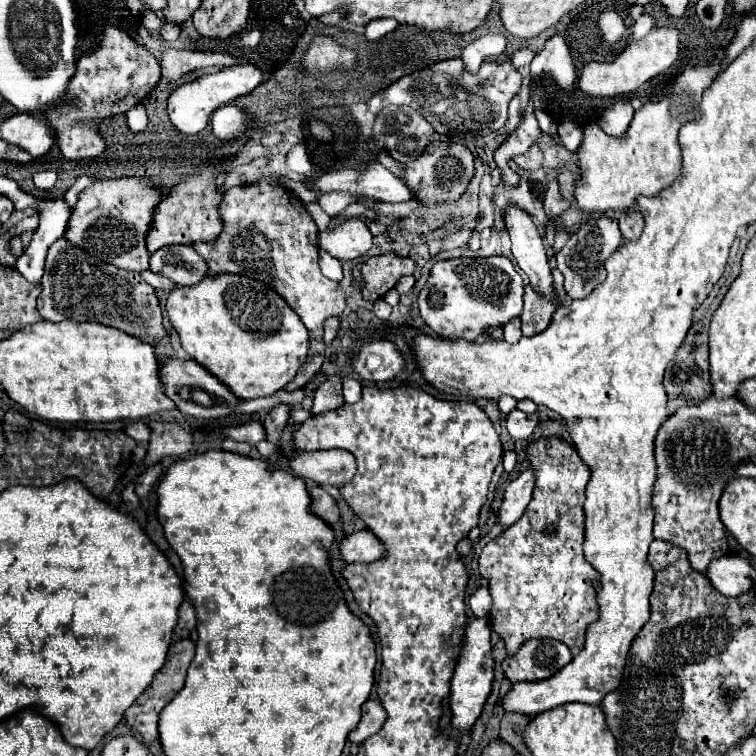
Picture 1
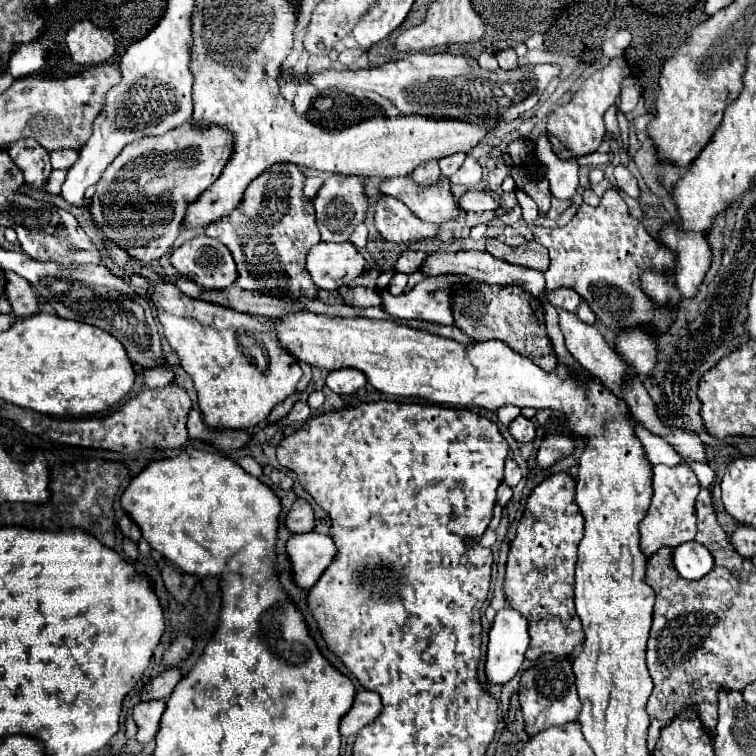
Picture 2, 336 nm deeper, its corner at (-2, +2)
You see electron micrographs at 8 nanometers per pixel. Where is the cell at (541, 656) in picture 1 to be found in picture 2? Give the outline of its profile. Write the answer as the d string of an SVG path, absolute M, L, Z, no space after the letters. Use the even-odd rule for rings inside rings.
M544 657L538 659L528 671L524 671L520 681L520 705L526 723L526 733L532 737L552 725L564 725L570 721L578 721L582 703L576 695L572 665L566 659Z

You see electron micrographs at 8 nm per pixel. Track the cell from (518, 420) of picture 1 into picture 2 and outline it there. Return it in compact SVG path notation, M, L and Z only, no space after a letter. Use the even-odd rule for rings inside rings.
M518 415L518 417L508 425L508 431L510 431L510 435L512 435L516 441L520 441L520 443L530 443L530 441L536 439L536 425L534 425L530 419L522 417L522 415Z

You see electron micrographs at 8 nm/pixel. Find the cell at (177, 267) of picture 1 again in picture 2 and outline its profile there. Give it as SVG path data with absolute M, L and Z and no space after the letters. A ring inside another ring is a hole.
M208 235L186 241L170 255L170 263L184 277L206 289L228 289L238 277L228 247Z

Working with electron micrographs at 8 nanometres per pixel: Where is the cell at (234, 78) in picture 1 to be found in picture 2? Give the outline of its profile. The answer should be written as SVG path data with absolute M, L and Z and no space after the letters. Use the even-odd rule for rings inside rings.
M410 53L406 59L390 61L380 67L360 69L360 71L336 71L328 69L316 75L296 77L294 73L280 75L280 87L286 83L304 83L310 81L318 91L326 91L330 87L346 89L358 87L364 91L374 91L386 99L390 99L402 115L438 115L438 117L454 117L454 119L498 119L512 121L522 113L532 109L546 85L560 75L560 65L544 63L544 65L526 65L512 71L486 71L476 59L451 55L450 53Z

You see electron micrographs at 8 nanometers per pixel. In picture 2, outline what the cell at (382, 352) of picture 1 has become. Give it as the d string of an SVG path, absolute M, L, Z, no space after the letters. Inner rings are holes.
M342 369L342 371L332 371L326 377L326 385L338 393L338 395L352 395L360 387L366 385L366 379L360 371L356 369Z

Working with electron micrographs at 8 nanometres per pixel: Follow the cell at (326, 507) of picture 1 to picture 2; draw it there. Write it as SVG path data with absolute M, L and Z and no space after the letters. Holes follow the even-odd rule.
M304 499L294 501L292 509L286 515L286 527L292 533L308 533L314 529L314 513Z

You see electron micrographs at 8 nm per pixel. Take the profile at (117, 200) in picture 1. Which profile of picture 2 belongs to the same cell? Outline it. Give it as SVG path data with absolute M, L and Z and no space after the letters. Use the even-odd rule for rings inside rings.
M186 121L162 137L144 137L126 145L98 181L90 215L104 237L126 249L138 263L150 263L170 253L188 203L198 199L222 173L234 153L230 131Z

